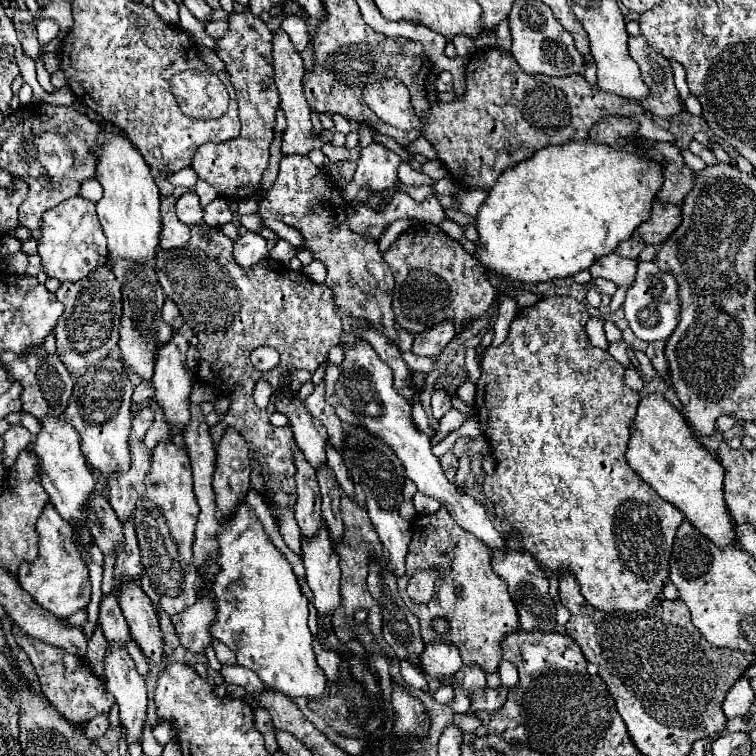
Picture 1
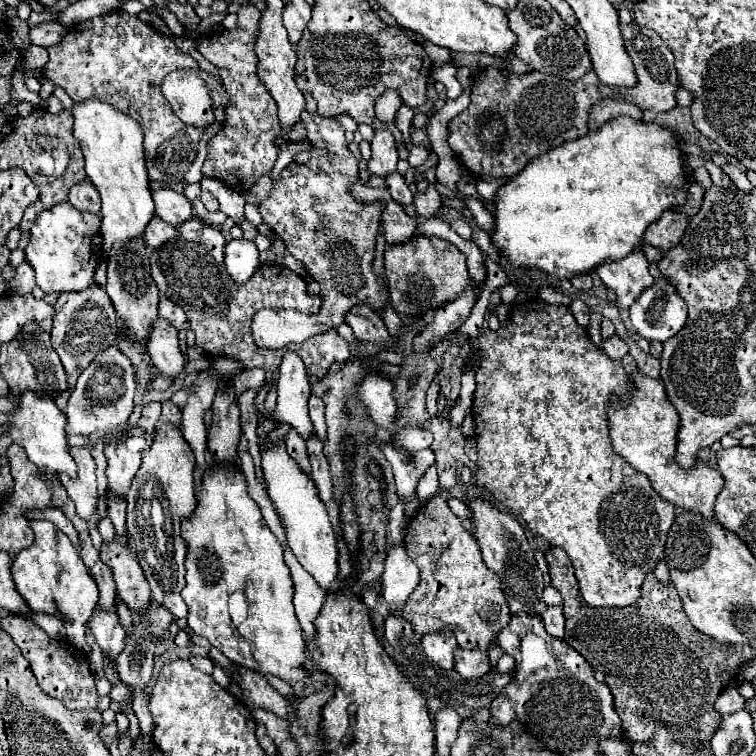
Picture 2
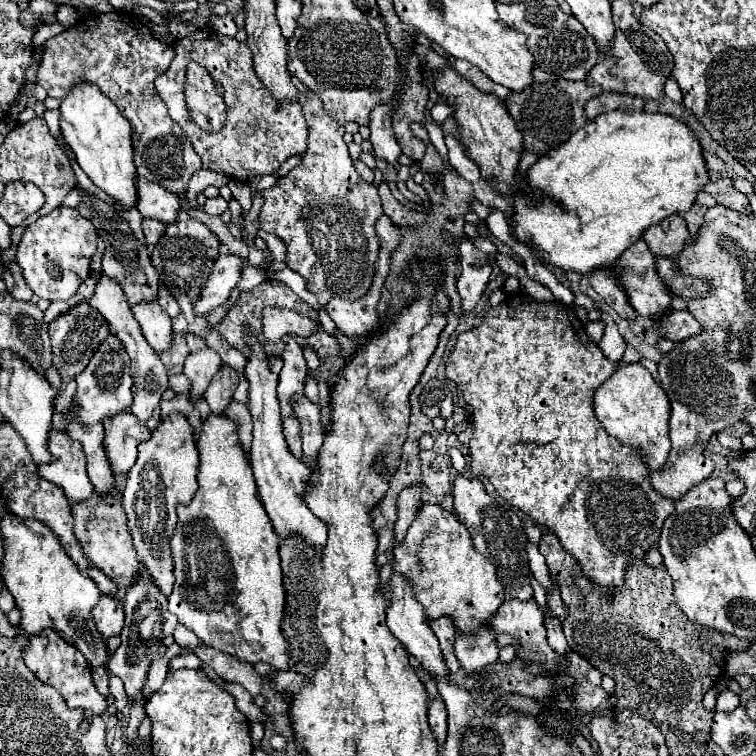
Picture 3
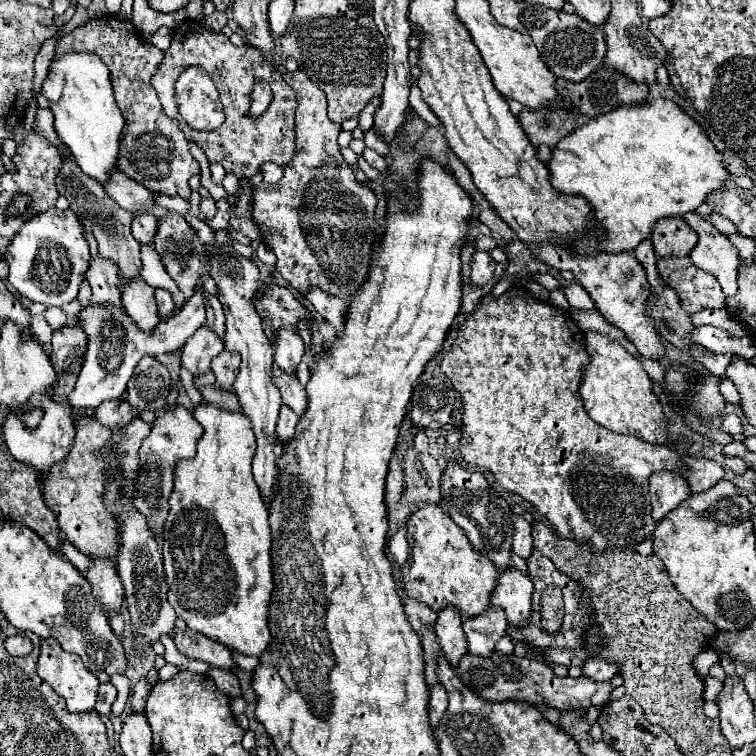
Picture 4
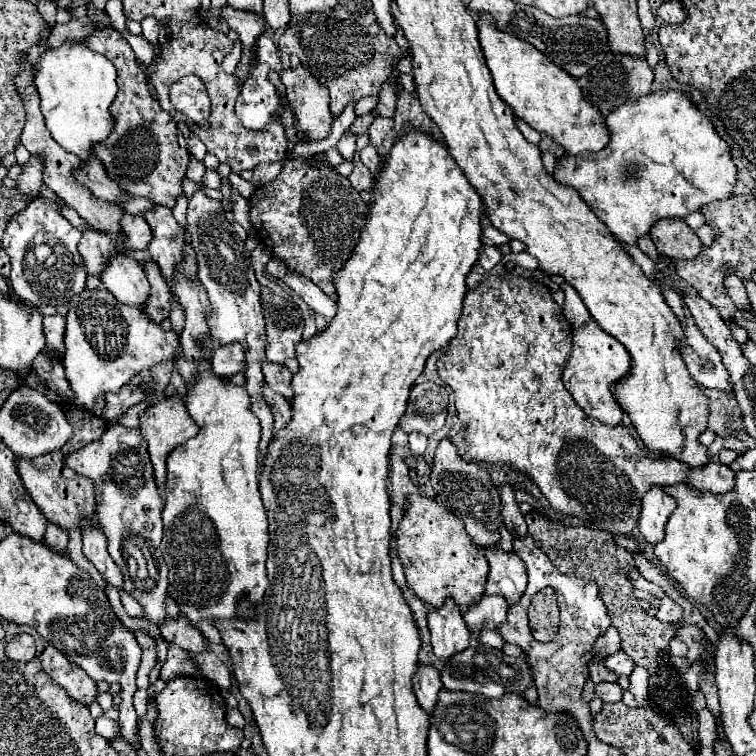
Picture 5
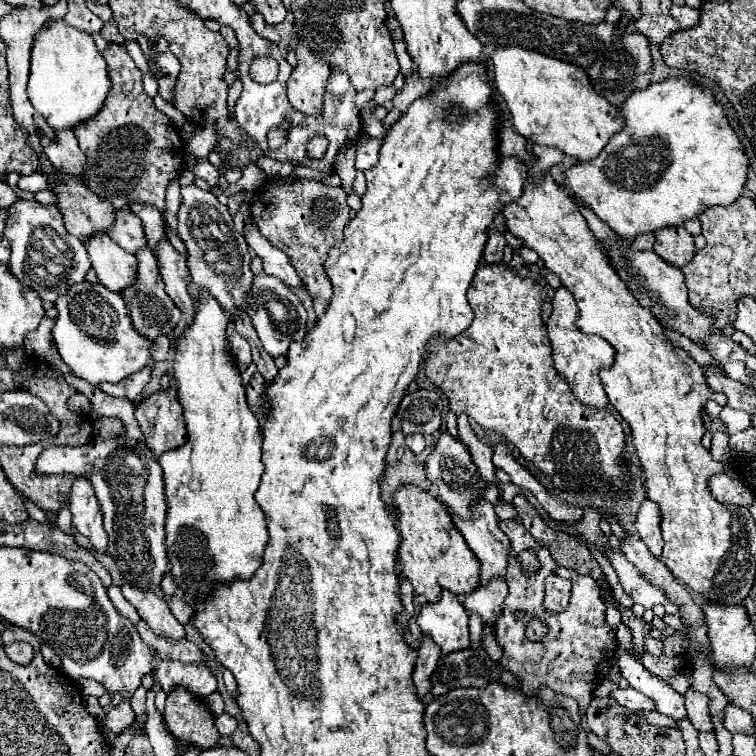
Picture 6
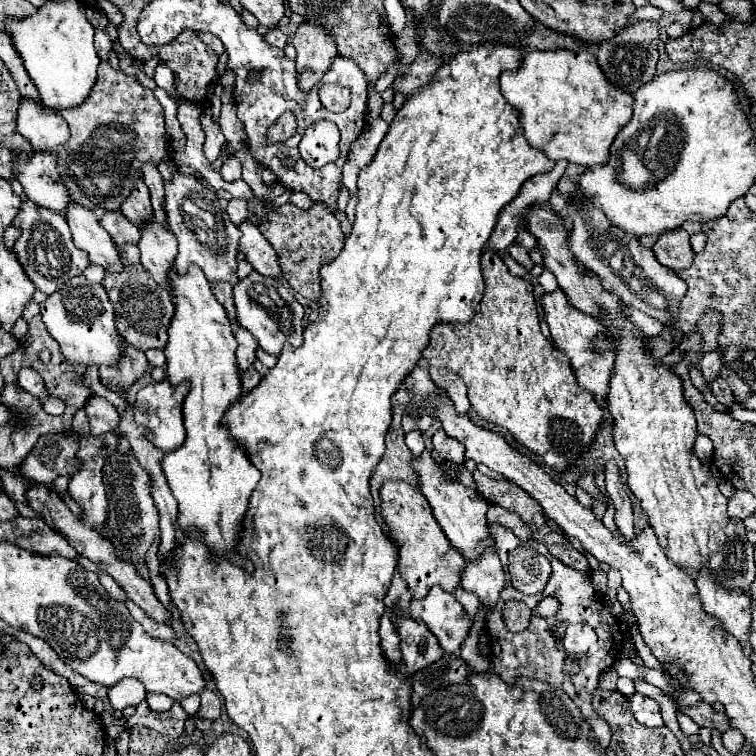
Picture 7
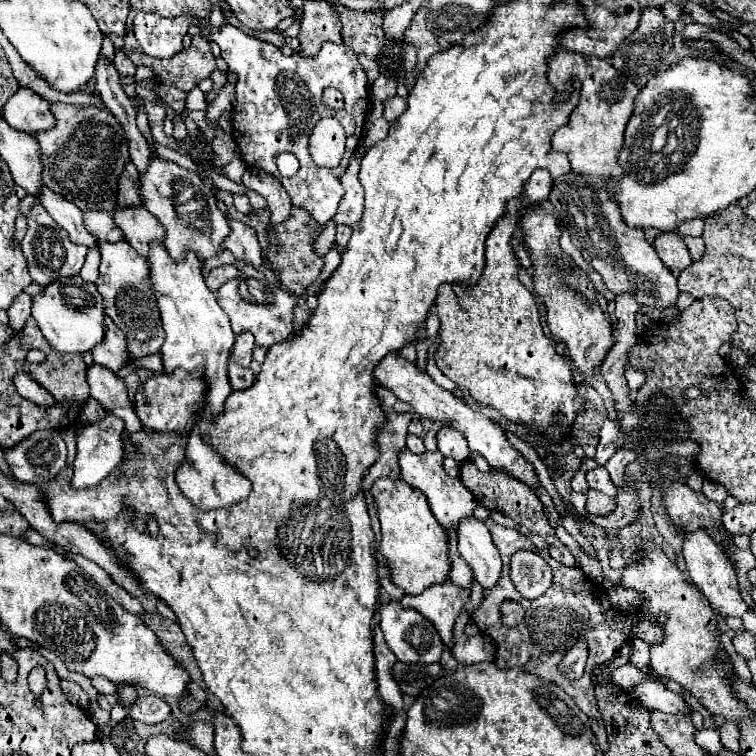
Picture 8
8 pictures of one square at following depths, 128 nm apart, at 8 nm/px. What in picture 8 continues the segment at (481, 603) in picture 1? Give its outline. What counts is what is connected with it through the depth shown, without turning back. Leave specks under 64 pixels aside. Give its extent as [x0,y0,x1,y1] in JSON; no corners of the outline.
[370,478,450,596]

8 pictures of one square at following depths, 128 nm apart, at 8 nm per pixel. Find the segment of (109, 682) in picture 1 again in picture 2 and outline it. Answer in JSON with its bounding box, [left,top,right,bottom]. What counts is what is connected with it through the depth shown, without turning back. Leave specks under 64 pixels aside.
[88,608,130,706]

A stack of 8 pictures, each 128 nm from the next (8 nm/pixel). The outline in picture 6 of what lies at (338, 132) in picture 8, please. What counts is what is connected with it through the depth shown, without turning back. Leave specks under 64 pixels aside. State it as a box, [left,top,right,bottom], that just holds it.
[306,134,328,160]

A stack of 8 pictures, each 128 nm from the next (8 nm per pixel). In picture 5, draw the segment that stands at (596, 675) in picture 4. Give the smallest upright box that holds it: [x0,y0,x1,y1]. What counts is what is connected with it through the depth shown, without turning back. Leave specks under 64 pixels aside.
[606,650,634,676]

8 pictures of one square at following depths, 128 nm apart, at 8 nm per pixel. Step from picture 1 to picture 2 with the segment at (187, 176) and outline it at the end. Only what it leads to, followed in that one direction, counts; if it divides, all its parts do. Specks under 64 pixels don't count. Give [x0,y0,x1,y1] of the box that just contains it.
[202,178,244,224]

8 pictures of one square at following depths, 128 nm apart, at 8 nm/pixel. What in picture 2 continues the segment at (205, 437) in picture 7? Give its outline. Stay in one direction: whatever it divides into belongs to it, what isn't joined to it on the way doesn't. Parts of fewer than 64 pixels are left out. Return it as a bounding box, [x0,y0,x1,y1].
[182,464,306,682]

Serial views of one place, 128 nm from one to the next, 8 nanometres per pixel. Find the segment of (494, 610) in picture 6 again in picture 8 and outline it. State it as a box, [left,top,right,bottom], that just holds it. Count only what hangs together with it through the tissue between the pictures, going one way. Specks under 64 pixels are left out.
[458,516,502,588]

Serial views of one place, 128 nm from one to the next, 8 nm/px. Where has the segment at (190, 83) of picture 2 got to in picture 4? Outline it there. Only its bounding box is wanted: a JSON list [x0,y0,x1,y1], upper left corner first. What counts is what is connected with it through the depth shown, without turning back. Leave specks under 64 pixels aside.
[152,26,296,178]

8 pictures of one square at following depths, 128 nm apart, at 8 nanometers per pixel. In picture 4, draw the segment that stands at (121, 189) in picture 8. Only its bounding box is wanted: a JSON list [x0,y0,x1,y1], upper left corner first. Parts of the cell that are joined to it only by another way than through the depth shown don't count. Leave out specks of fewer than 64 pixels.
[154,210,206,298]

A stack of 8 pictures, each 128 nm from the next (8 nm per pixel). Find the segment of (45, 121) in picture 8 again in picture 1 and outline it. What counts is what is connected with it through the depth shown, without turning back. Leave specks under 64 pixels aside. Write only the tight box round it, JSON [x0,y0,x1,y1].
[176,192,202,226]

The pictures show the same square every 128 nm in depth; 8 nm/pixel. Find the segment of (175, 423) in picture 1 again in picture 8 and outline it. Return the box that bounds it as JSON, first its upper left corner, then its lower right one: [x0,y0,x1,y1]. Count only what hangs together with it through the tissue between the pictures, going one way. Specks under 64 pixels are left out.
[38,186,98,246]

